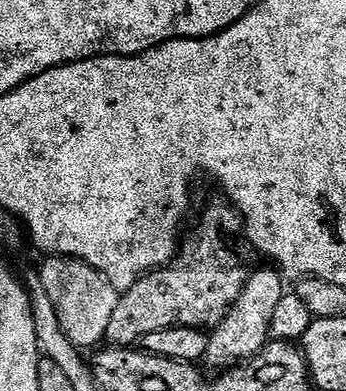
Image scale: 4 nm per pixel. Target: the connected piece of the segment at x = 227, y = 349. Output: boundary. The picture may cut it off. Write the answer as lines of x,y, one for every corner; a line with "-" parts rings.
265,265
259,269
251,270
250,279
244,285
240,297
232,305
218,326
209,332
210,344
206,350
205,362
211,363
214,369
229,369
246,362
247,359
258,355
270,339
270,326
272,316
280,297
284,293
283,276
273,266

